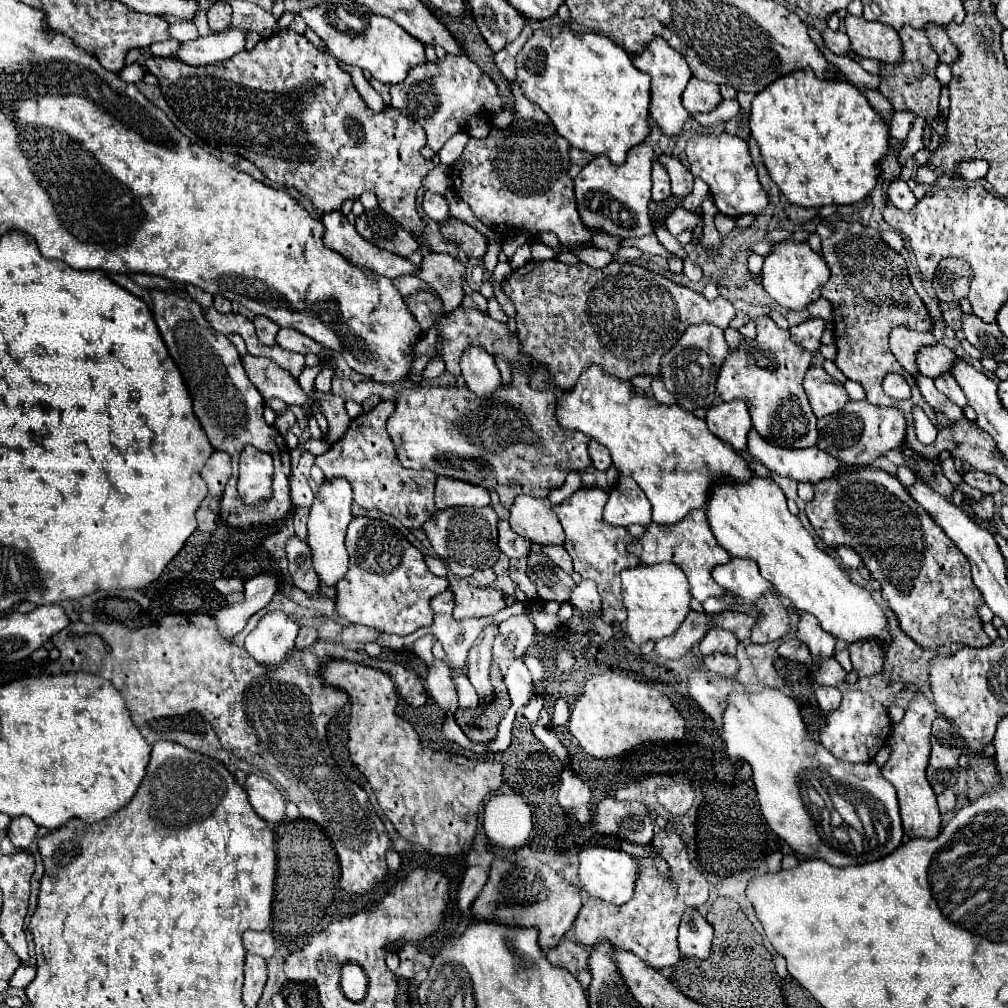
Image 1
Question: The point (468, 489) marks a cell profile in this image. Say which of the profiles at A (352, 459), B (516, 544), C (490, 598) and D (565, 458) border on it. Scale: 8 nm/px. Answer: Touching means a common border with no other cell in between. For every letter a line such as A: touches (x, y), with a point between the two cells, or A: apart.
A: touches (433, 494)
B: apart
C: apart
D: touches (466, 482)

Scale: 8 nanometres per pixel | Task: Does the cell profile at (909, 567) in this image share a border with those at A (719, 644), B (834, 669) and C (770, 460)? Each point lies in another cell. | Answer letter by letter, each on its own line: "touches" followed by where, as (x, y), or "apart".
A: apart
B: apart
C: touches (828, 477)

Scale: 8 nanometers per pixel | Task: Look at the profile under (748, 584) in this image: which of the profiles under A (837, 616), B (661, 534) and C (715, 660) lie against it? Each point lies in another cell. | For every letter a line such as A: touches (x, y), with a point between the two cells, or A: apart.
A: touches (758, 570)
B: touches (717, 582)
C: apart

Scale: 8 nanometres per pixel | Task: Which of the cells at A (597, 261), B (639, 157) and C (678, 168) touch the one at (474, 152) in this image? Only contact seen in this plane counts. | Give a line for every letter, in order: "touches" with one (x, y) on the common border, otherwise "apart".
A: touches (602, 249)
B: touches (582, 219)
C: apart

